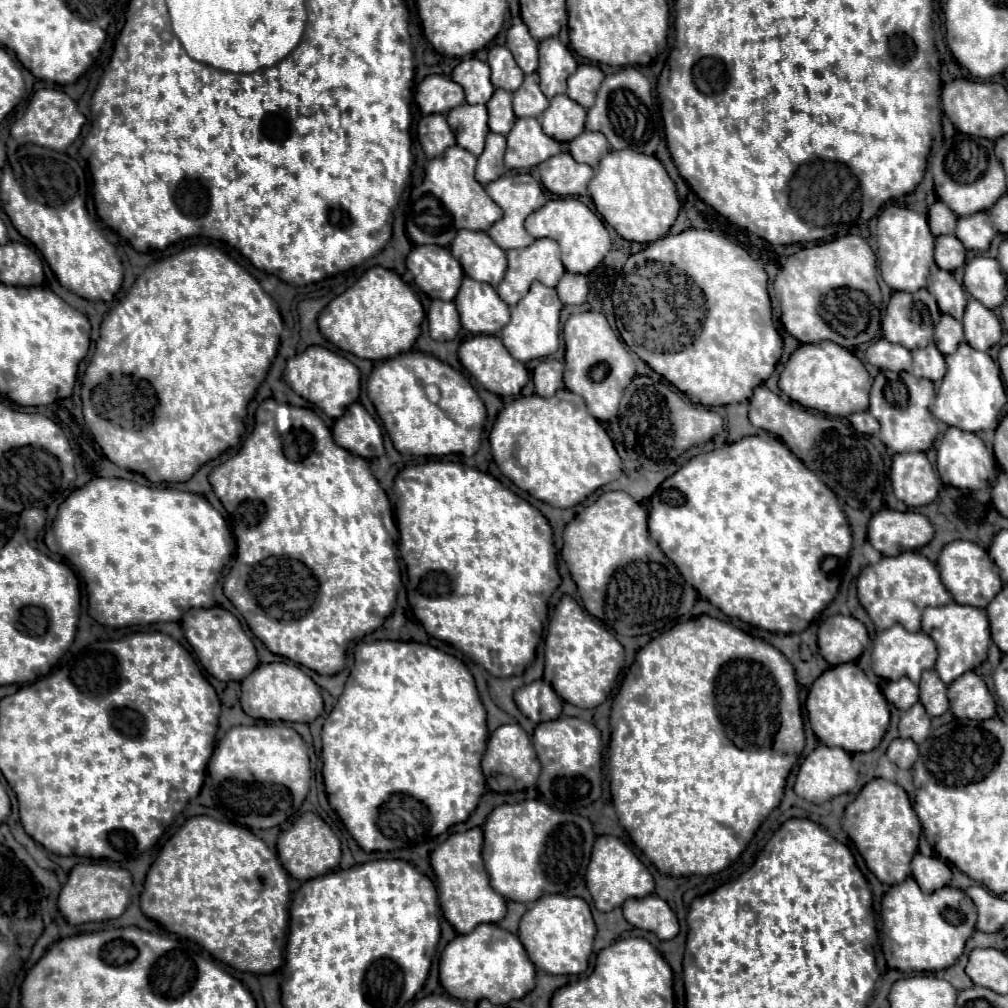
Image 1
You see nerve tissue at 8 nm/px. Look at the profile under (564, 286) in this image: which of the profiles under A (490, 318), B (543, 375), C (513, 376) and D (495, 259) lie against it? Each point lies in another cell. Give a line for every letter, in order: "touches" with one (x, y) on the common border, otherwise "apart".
A: apart
B: apart
C: apart
D: apart

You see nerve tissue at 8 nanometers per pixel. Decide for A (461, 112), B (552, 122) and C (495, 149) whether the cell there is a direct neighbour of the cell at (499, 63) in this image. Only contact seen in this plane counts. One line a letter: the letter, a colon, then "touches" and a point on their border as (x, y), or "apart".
A: apart
B: apart
C: apart

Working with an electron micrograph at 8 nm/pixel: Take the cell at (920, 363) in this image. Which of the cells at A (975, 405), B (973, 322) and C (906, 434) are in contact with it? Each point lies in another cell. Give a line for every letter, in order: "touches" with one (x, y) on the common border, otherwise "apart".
A: touches (946, 370)
B: apart
C: touches (924, 378)

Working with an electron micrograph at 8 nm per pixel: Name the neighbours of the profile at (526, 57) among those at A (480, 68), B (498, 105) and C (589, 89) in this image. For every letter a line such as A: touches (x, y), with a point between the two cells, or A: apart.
A: apart
B: apart
C: apart

